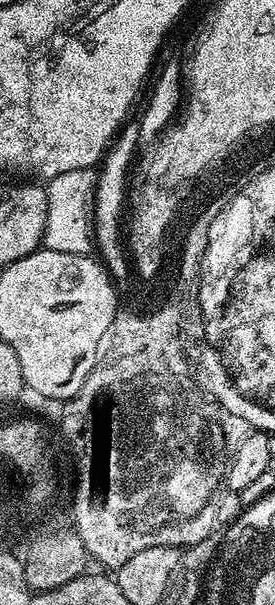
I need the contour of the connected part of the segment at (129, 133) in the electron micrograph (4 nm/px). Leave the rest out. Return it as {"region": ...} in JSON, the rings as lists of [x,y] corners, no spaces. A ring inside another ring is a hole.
{"region":[[[133,114],[121,125],[118,133],[109,145],[97,173],[94,204],[92,211],[92,238],[96,255],[105,266],[107,275],[115,282],[121,282],[125,277],[125,265],[131,262],[127,255],[126,245],[123,243],[123,226],[121,219],[127,216],[127,185],[131,180],[131,169],[134,167],[133,155],[139,149],[140,115]],[[122,242],[122,245],[121,245]]]}

